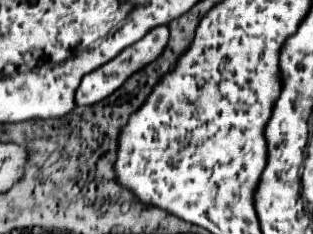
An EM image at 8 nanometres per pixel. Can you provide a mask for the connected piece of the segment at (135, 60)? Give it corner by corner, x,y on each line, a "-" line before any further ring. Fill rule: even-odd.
158,25
158,27
154,27
154,29
150,29
140,41
136,41
134,45
130,45
130,47
126,47
120,55
116,55
112,61
108,61
108,63
104,63
102,67
98,67
98,69
94,69
94,71
90,71
88,75
84,75
82,77
82,81
80,81
80,85
78,85
78,91
76,91
76,105
94,105
94,103
98,103
100,99
106,99
110,93
114,93
134,71
138,71
140,67
144,67
146,63
150,63
150,61
154,61
162,51
164,51
164,47
166,47
166,41
168,41
168,27
166,25

